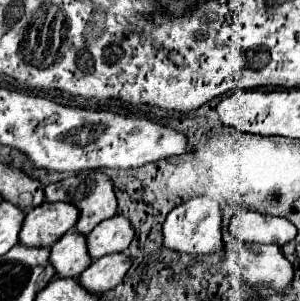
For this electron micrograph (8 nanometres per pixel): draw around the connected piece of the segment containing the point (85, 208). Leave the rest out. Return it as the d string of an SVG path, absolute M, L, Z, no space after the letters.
M103 169L89 171L89 187L87 187L87 171L77 173L69 179L59 181L59 183L47 185L45 187L45 199L47 201L67 201L67 203L77 205L81 215L79 215L79 221L75 225L75 231L79 231L83 235L91 233L101 221L105 221L105 219L109 219L117 213L117 197L115 197L115 191L113 191L113 181L105 175Z

